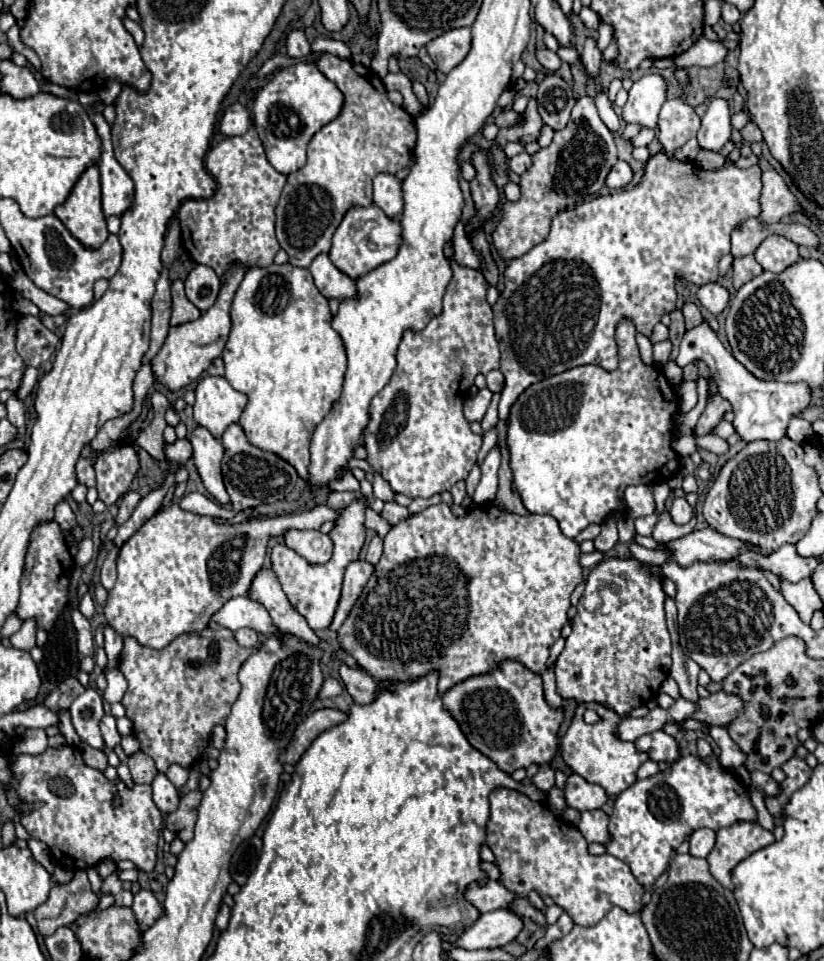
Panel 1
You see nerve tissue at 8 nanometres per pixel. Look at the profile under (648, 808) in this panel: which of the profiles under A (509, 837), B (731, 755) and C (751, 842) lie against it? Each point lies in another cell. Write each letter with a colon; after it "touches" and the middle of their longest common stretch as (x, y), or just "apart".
A: touches (628, 868)
B: touches (721, 764)
C: touches (736, 822)

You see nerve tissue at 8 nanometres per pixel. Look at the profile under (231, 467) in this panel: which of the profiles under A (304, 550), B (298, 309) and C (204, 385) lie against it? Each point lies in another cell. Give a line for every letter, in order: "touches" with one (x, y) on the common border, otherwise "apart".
A: apart
B: touches (267, 450)
C: touches (226, 428)

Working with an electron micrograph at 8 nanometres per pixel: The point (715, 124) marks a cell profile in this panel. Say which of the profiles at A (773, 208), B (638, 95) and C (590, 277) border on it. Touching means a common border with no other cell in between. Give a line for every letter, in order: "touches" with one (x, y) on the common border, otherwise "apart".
A: apart
B: apart
C: touches (699, 128)

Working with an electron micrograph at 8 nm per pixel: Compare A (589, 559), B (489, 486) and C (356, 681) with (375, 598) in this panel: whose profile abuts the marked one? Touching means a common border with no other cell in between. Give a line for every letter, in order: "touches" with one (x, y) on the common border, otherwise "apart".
A: touches (580, 563)
B: touches (484, 503)
C: touches (371, 675)

